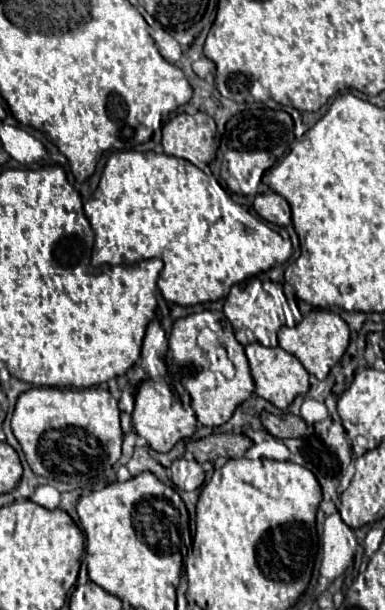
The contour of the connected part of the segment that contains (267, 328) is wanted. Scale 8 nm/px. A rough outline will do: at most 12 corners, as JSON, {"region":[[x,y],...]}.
{"region":[[257,277],[233,286],[223,314],[237,342],[277,346],[303,317],[291,292]]}

